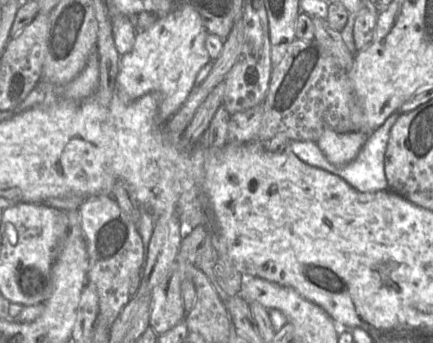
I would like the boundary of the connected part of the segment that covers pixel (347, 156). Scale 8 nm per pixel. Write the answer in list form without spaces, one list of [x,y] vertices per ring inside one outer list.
[[[326,129],[316,144],[331,164],[343,167],[356,158],[368,138],[366,132],[339,133]]]

